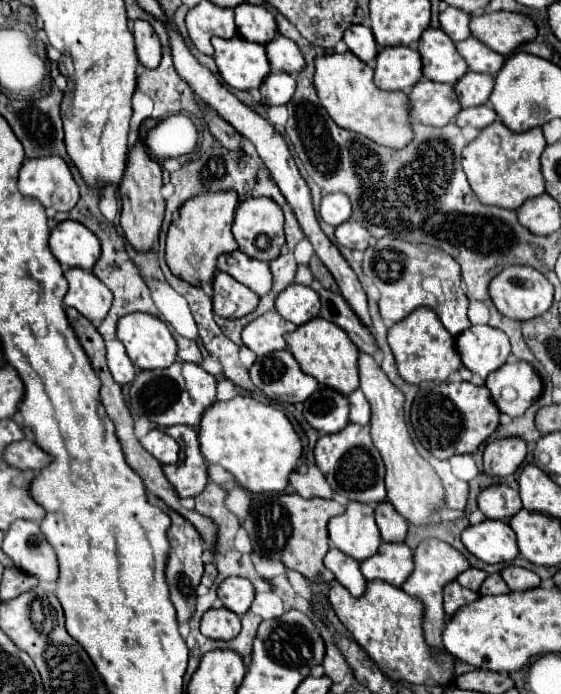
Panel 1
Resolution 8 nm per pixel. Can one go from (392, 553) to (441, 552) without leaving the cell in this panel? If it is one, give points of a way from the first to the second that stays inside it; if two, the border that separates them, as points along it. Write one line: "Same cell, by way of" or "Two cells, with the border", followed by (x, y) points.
Two cells, with the border (402, 587), (402, 584), (410, 577), (410, 574), (412, 574), (412, 572), (414, 571), (413, 549)

